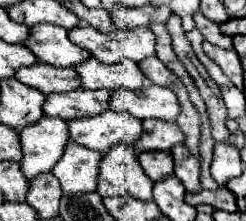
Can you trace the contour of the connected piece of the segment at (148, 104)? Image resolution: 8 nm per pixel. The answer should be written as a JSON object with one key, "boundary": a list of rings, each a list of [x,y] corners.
{"boundary":[[[148,84],[142,90],[124,90],[110,92],[114,110],[128,110],[138,120],[156,118],[166,122],[176,122],[180,116],[180,102],[170,88],[160,88]]]}

